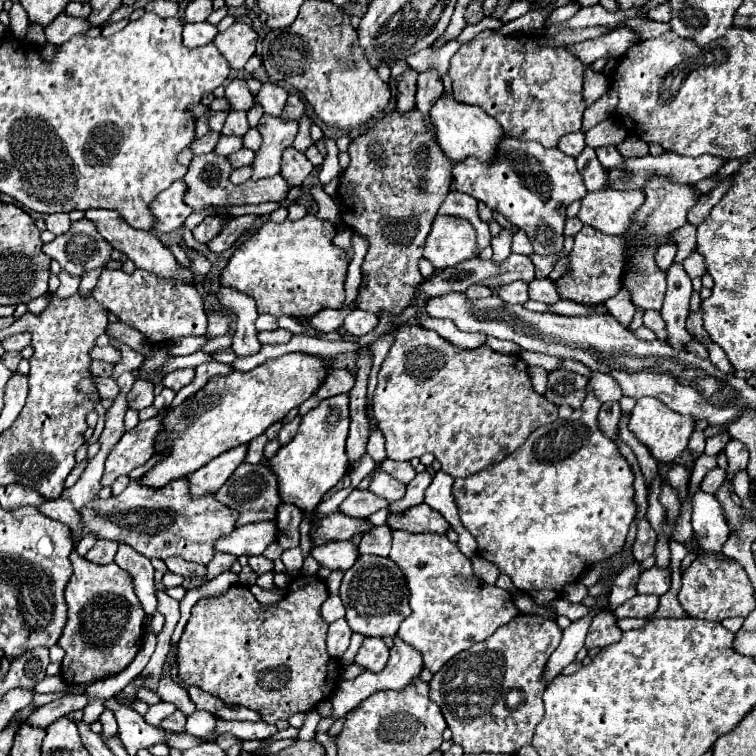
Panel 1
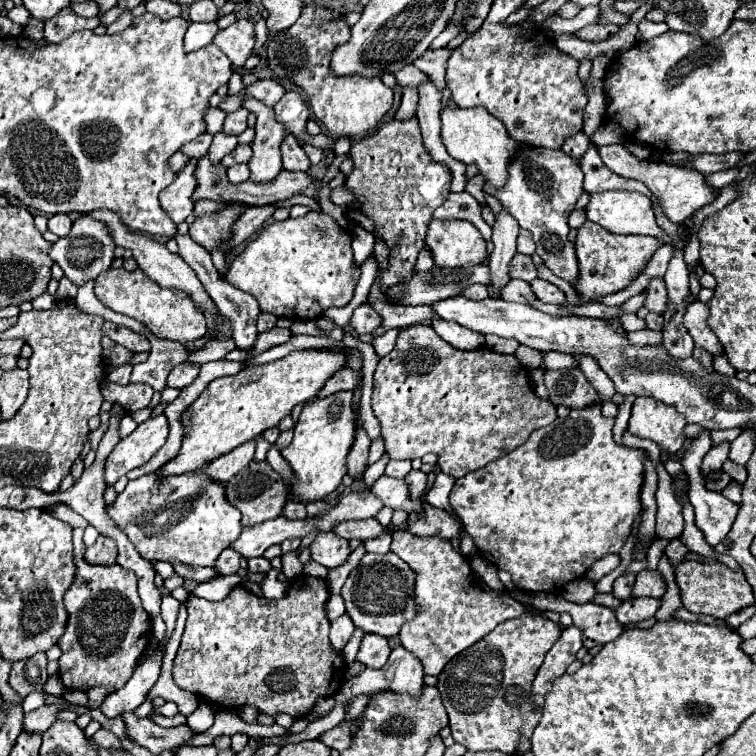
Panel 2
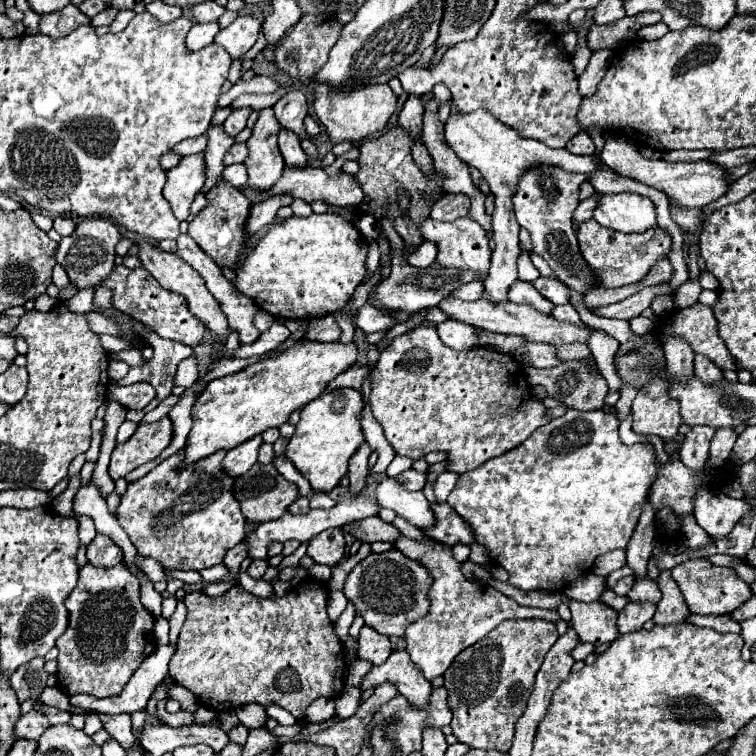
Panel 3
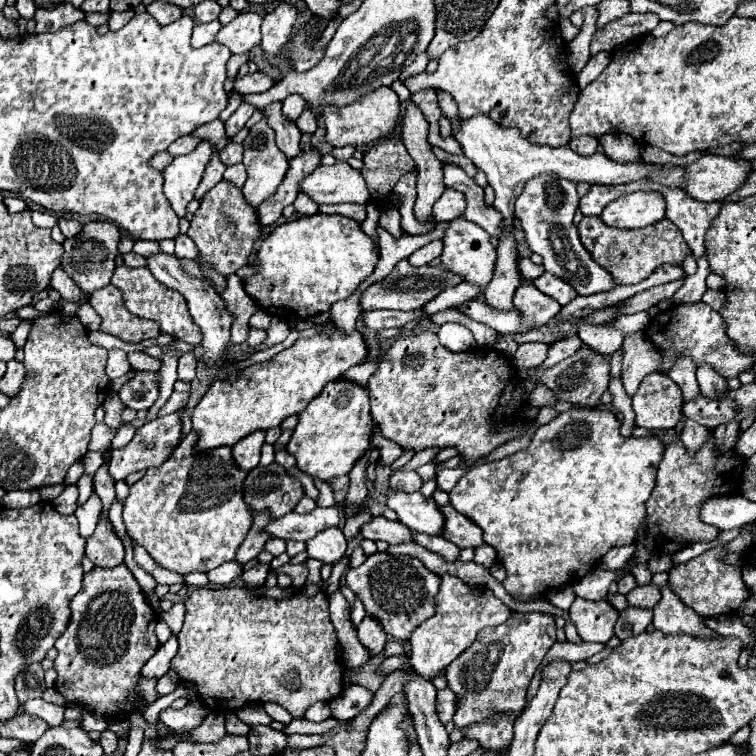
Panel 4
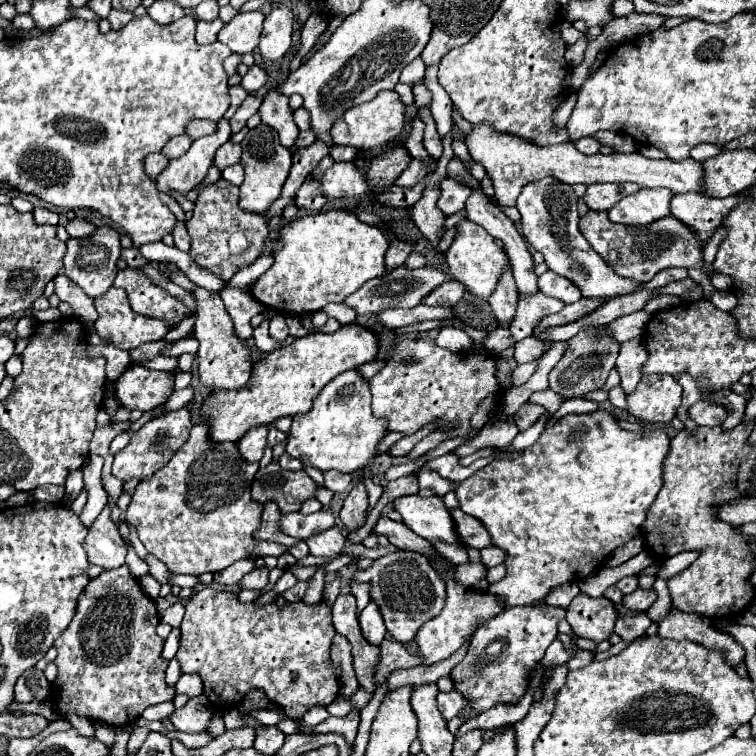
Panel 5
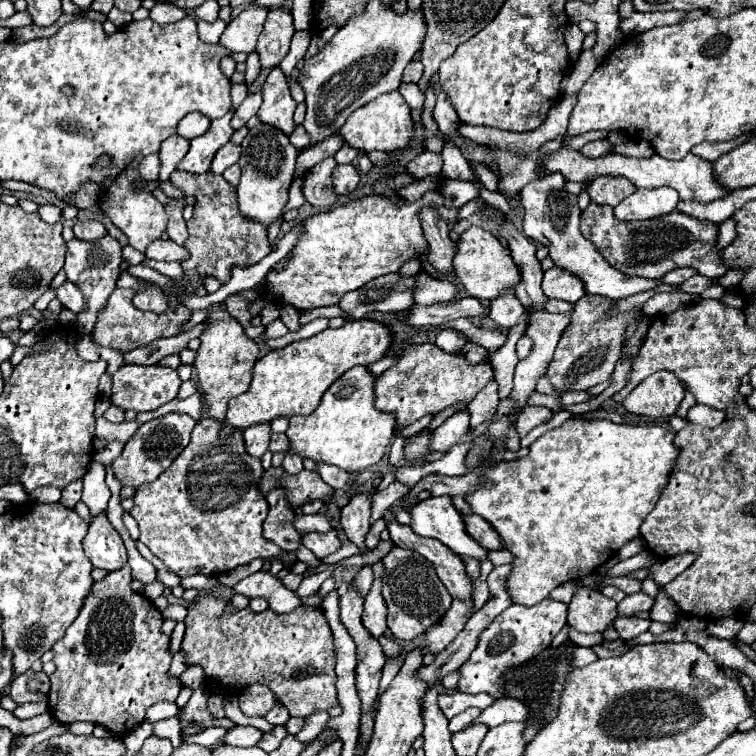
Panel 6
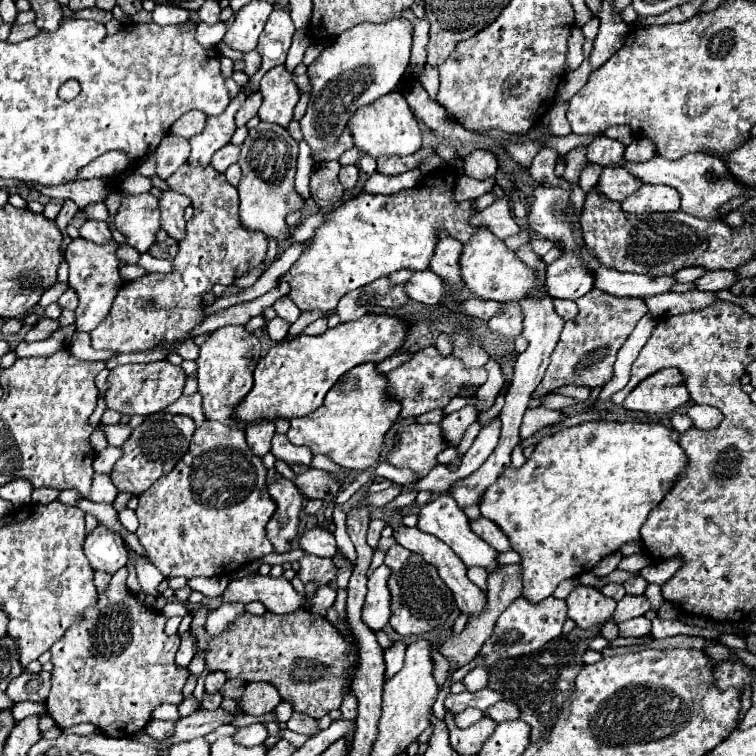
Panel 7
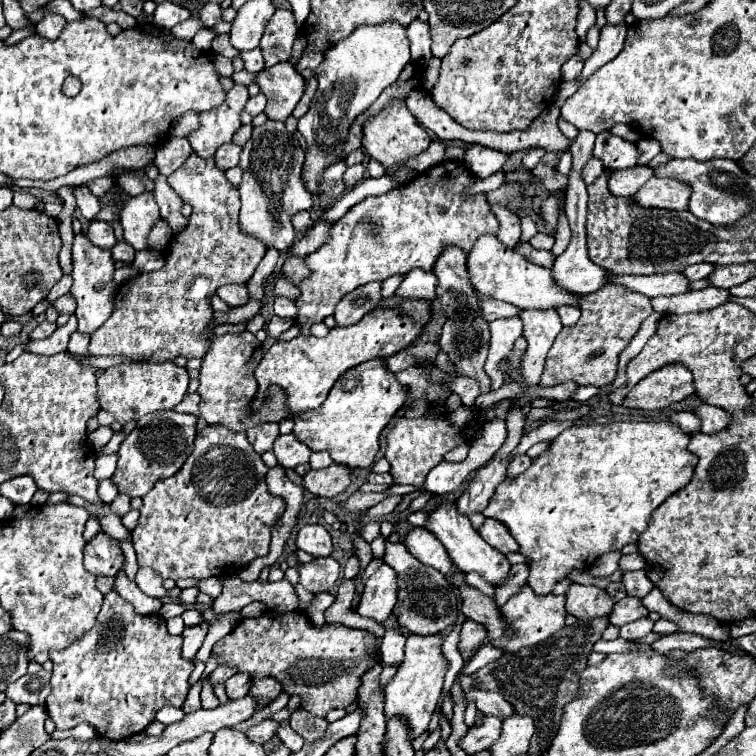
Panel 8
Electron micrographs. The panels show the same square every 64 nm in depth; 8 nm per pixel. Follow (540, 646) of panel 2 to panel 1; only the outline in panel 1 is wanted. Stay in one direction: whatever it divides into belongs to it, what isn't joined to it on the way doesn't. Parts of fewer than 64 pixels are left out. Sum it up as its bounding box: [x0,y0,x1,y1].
[430,614,562,754]

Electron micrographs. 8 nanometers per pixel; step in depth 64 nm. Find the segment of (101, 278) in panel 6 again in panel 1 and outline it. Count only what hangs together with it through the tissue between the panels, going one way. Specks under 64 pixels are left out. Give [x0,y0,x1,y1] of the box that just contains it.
[44,218,112,276]

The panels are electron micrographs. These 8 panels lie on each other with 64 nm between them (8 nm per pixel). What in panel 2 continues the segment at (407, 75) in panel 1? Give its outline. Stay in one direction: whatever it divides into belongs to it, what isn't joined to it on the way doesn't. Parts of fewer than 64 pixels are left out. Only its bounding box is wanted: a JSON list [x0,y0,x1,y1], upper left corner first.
[396,88,418,120]

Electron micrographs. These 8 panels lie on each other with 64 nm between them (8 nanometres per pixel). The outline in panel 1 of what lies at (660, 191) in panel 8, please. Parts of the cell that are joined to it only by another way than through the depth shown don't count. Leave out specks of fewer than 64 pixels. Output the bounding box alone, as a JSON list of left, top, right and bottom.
[578,190,644,236]

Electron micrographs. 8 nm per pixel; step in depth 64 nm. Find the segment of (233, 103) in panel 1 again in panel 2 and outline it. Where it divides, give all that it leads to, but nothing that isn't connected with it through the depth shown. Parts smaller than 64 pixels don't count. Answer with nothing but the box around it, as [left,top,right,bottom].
[228,74,290,182]

